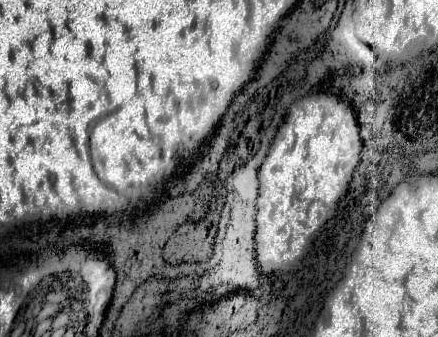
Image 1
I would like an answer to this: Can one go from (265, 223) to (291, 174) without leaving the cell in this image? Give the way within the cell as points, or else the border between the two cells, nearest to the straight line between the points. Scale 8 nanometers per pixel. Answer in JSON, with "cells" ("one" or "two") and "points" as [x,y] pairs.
{"cells":"one","points":[[271,184]]}

